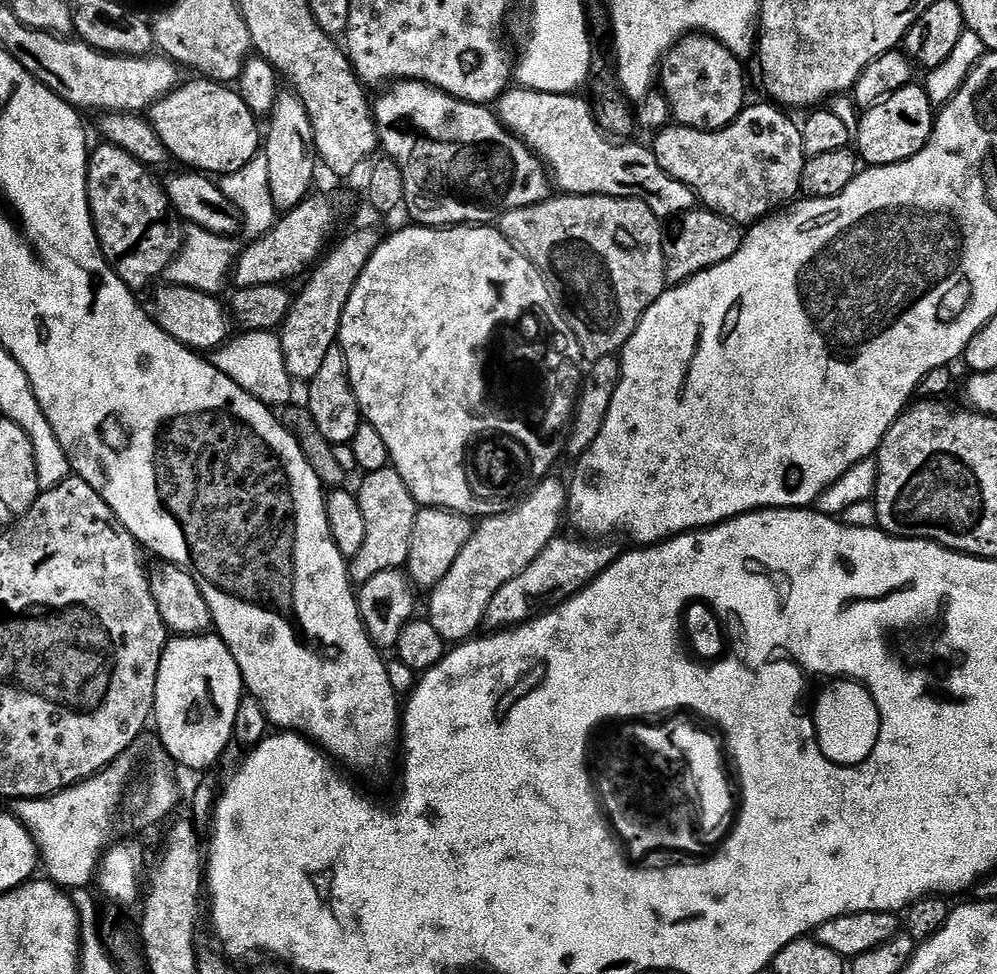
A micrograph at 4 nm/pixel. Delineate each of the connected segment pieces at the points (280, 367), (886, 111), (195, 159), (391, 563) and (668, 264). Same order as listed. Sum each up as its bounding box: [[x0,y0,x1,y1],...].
[[210,331,294,406],[854,84,934,165],[150,78,262,174],[348,466,418,586],[664,210,741,285]]

